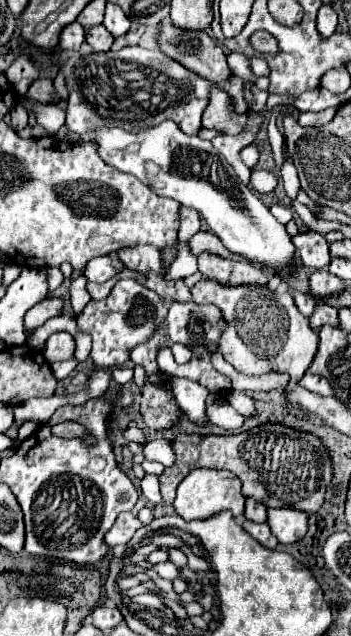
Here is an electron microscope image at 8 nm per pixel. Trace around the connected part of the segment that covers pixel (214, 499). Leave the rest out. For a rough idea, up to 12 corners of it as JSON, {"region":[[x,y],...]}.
{"region":[[192,470],[174,510],[184,520],[230,510],[244,522],[242,482],[228,470]]}

